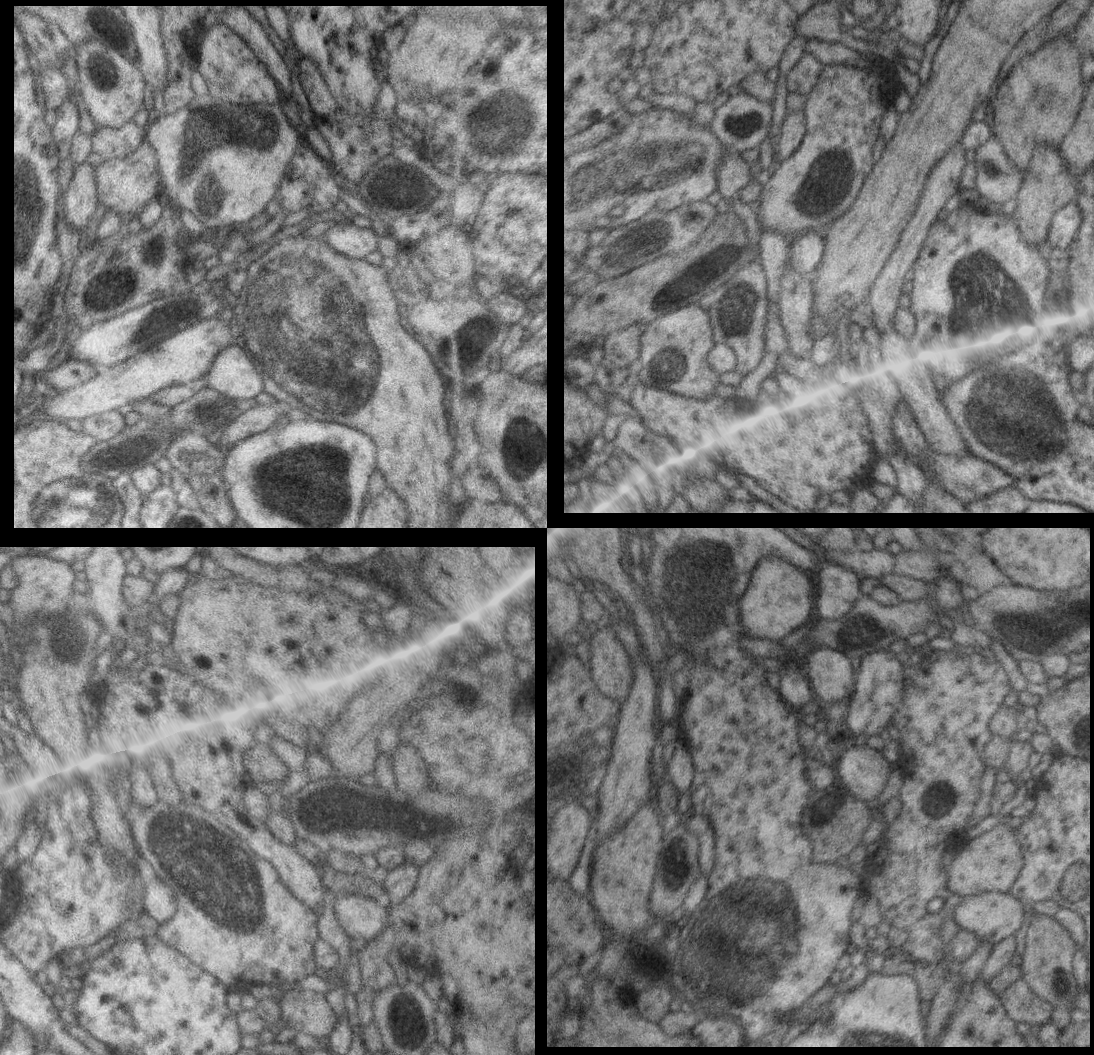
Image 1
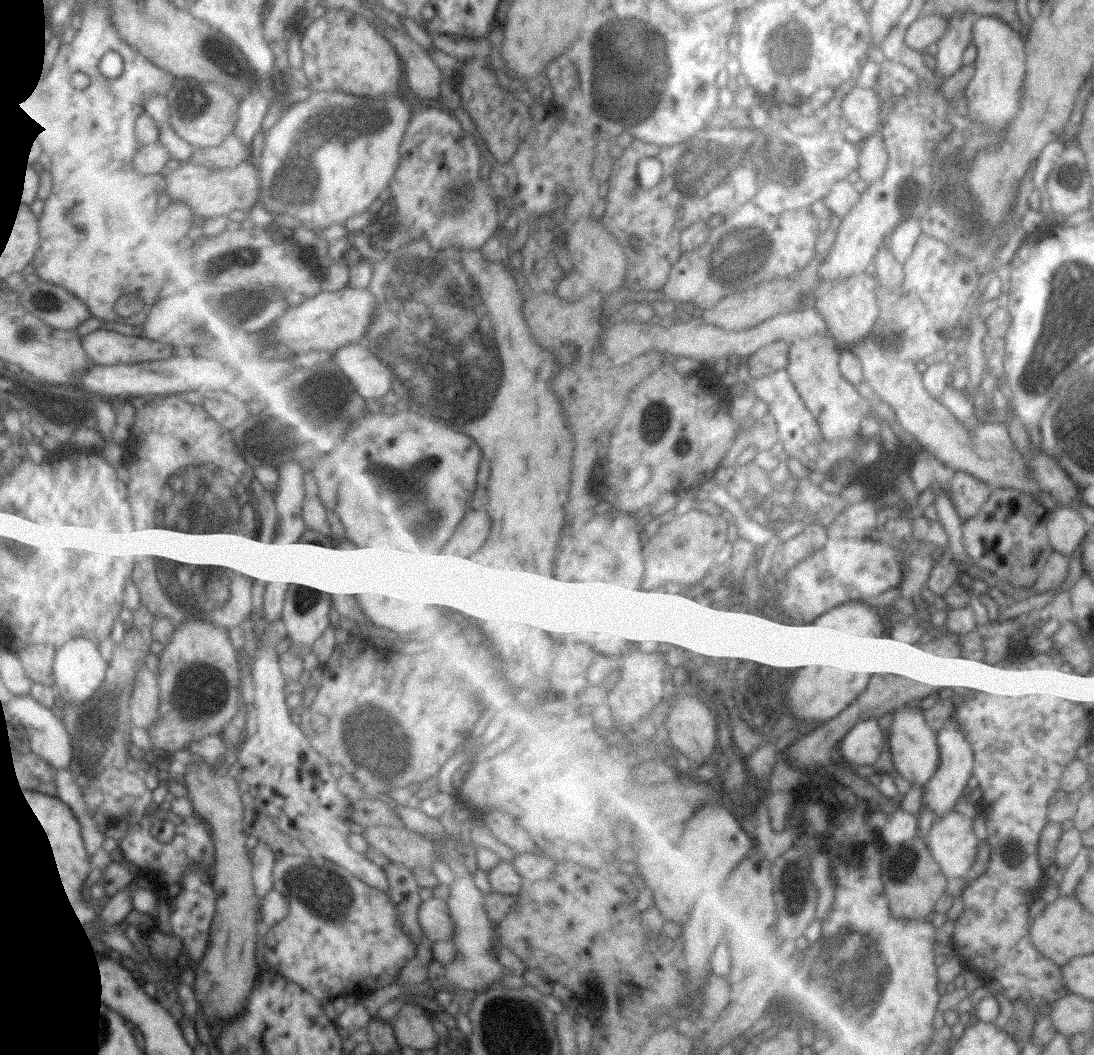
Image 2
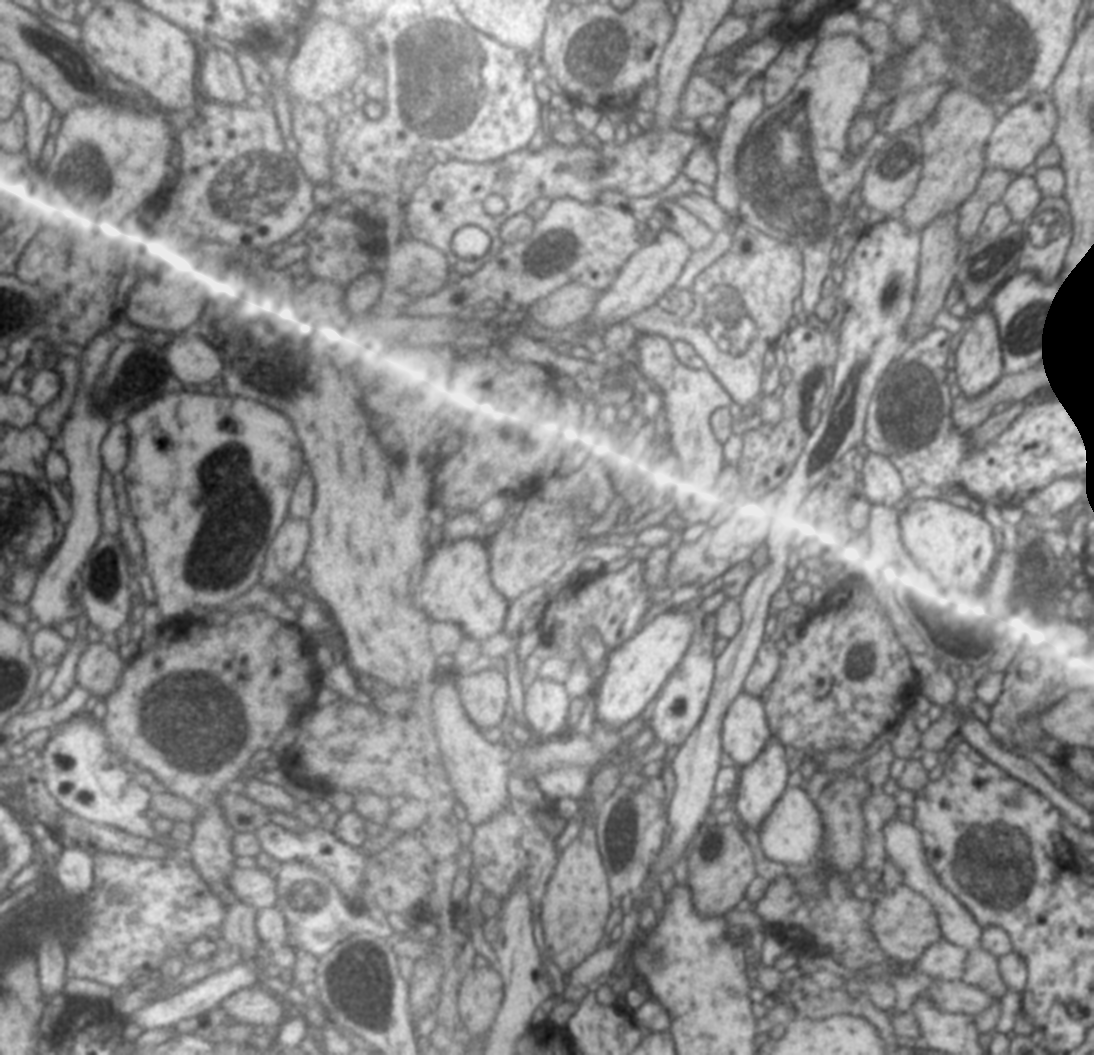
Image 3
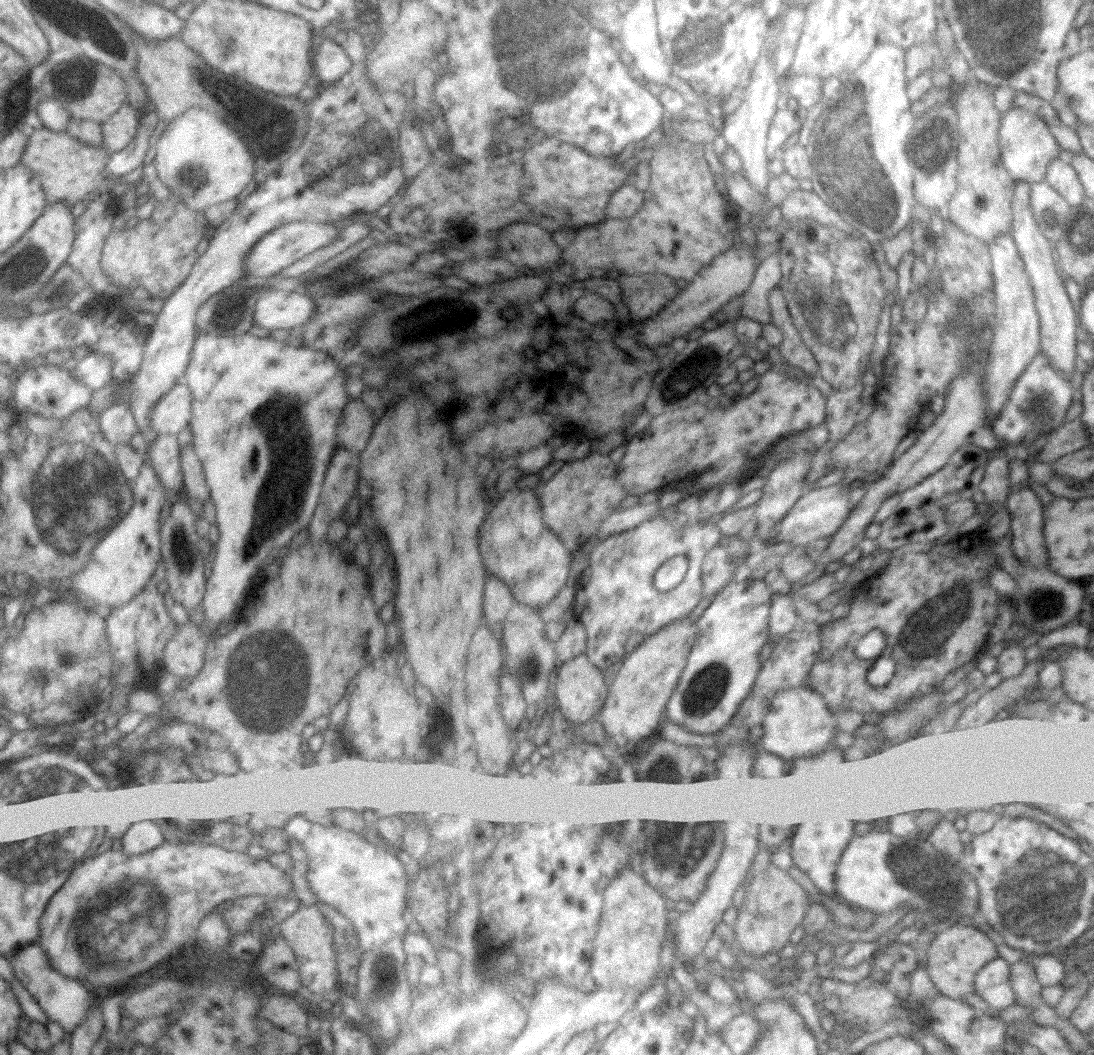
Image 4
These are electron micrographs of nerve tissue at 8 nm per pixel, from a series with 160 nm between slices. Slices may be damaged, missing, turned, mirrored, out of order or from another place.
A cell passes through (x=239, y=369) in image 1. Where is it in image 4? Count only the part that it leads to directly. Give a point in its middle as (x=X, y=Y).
(x=280, y=310)

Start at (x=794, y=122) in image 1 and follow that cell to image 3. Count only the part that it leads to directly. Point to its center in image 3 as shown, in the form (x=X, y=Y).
(x=703, y=169)

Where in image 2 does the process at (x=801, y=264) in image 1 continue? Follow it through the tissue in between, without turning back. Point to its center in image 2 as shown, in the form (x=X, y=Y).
(x=904, y=240)

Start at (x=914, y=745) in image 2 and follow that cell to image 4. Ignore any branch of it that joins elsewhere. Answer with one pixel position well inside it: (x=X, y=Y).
(x=797, y=725)

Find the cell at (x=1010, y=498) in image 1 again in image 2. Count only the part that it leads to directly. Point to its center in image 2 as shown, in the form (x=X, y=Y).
(x=1068, y=529)

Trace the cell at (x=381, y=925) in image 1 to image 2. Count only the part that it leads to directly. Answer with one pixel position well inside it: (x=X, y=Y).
(x=434, y=919)

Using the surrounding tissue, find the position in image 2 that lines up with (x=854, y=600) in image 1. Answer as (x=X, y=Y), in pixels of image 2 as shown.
(x=936, y=625)

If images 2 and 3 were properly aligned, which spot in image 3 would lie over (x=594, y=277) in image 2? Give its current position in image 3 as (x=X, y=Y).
(x=400, y=267)

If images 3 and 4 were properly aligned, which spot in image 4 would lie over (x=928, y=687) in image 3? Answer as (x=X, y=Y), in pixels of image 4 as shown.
(x=995, y=654)

